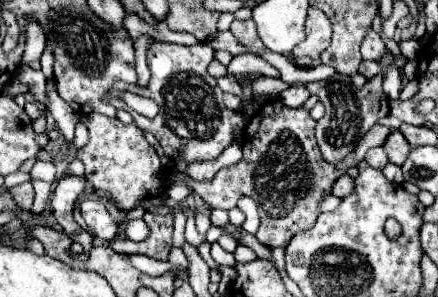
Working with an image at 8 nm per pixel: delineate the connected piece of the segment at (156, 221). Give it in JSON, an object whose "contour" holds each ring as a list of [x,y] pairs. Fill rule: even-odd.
{"contour":[[[147,212],[143,220],[149,224],[151,235],[143,242],[131,242],[131,240],[113,240],[113,248],[117,252],[125,254],[146,255],[155,260],[167,260],[169,250],[172,248],[172,234],[174,227],[173,214],[161,214],[161,212]]]}

